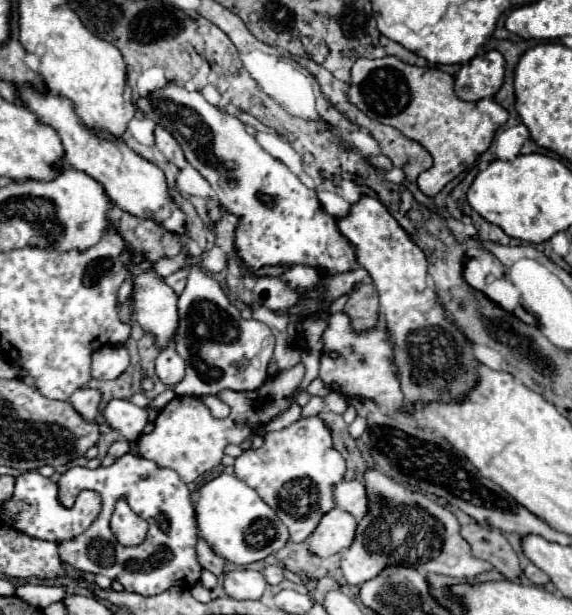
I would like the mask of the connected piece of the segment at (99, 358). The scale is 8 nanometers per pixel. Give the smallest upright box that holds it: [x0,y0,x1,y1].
[93,345,129,379]

